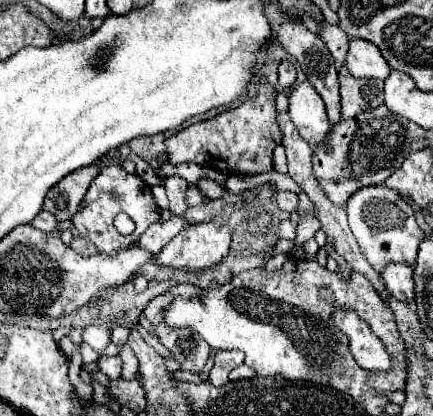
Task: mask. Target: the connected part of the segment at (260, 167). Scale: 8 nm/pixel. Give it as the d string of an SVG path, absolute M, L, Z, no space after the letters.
M261 82L259 92L253 100L247 100L235 110L227 110L211 120L203 120L197 124L191 124L177 134L171 134L165 138L165 148L169 154L171 164L181 162L195 162L205 168L217 168L229 174L263 174L271 172L273 168L273 148L281 144L283 132L277 124L277 112L275 112L275 96L277 90Z

